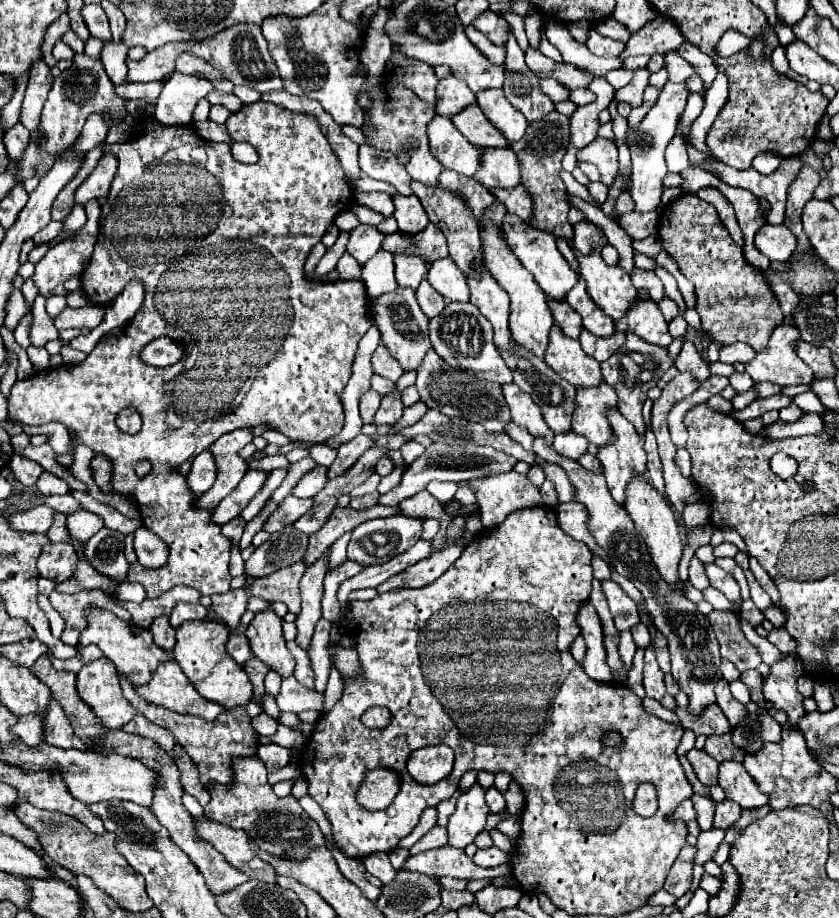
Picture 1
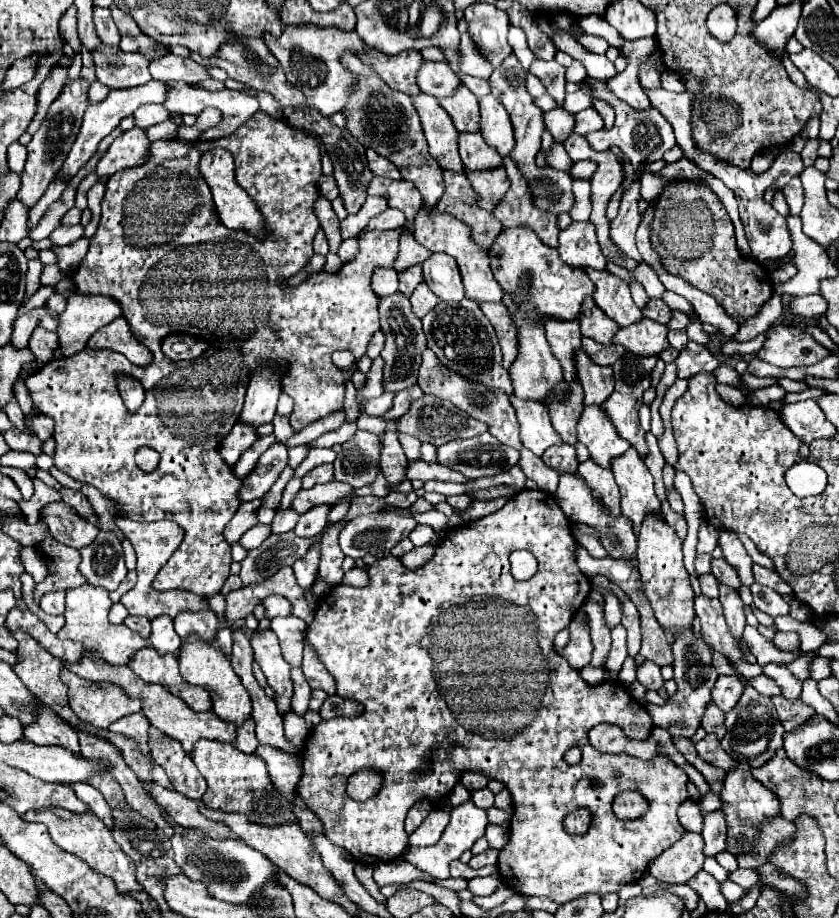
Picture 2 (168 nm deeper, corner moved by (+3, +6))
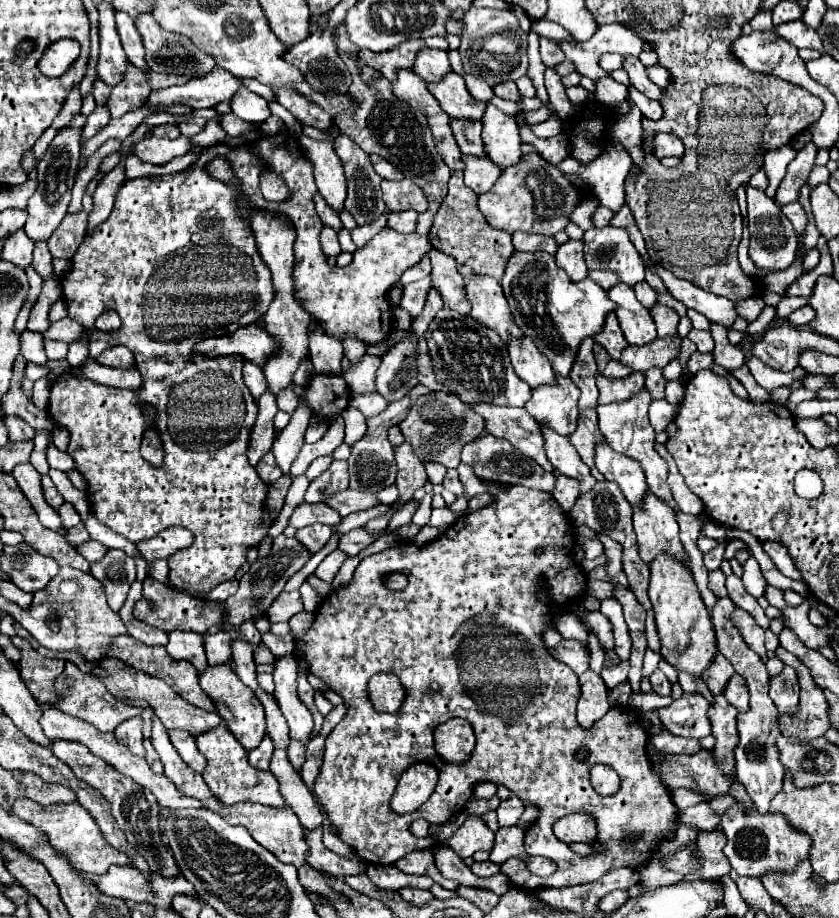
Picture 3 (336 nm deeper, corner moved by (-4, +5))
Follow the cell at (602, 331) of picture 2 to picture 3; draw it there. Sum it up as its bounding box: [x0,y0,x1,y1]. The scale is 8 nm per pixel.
[594,312,628,360]

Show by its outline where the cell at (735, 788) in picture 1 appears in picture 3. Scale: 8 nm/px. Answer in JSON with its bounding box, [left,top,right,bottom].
[720,802,810,878]

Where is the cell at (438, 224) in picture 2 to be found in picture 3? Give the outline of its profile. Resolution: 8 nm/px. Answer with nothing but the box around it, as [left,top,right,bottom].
[466,274,522,344]

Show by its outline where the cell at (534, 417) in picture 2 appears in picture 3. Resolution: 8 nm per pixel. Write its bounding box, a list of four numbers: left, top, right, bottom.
[540,424,596,494]

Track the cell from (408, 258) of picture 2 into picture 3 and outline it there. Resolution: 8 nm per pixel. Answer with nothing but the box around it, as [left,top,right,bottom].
[400,254,430,284]

